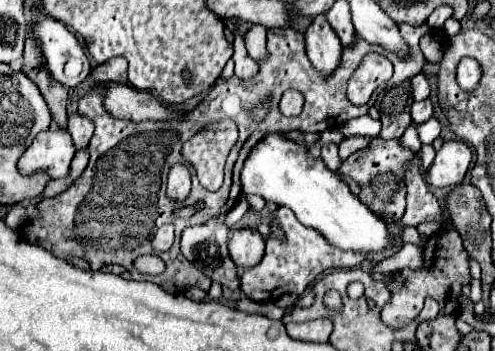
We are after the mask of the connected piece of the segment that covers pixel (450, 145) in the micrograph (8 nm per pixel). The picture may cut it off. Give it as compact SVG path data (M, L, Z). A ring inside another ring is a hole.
M445 141L427 171L427 183L433 187L453 187L463 181L471 165L471 149L463 141Z

